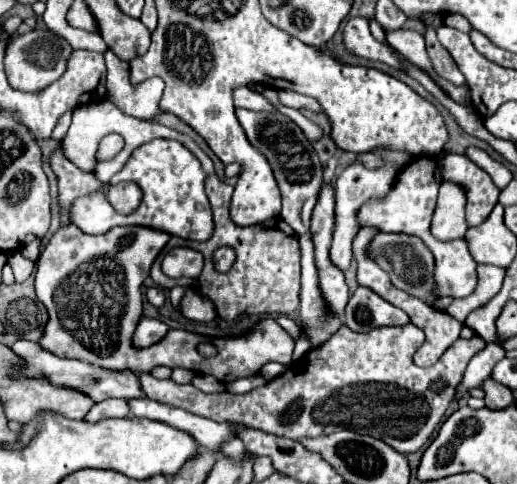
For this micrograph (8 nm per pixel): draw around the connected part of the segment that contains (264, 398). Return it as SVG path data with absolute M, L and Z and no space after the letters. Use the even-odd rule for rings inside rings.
M405 324L405 326L387 326L387 328L375 328L375 330L371 330L371 332L367 332L367 334L359 334L359 332L353 332L353 330L349 330L347 326L341 326L327 342L323 342L321 346L317 346L317 348L313 348L311 352L307 352L301 360L297 360L297 362L293 362L289 368L287 368L287 372L283 374L283 376L279 376L279 378L275 378L275 380L271 380L271 382L267 382L265 386L261 386L261 388L255 388L255 390L251 390L251 392L247 392L247 394L231 394L231 392L221 392L221 394L205 394L205 392L201 392L201 390L197 390L195 386L191 386L191 384L185 384L185 386L179 386L179 384L175 384L173 380L157 380L157 378L153 378L151 374L143 374L143 376L139 376L139 382L141 382L141 388L143 388L143 394L147 396L147 398L151 398L151 400L163 400L163 404L175 404L175 406L179 406L179 408L183 408L183 410L187 410L187 412L195 412L195 414L199 414L199 416L207 416L207 418L211 418L211 420L223 420L223 422L235 422L235 424L243 424L243 426L251 426L251 428L259 428L259 430L263 430L263 432L271 432L271 434L279 434L279 436L283 436L283 438L291 438L291 440L301 440L301 438L317 438L317 436L329 436L331 432L337 432L337 430L351 430L351 432L357 432L357 434L369 434L369 436L375 436L375 438L379 438L379 440L383 440L385 444L389 444L389 446L393 446L395 450L399 450L401 454L409 454L409 452L417 452L419 448L423 448L423 440L425 440L425 434L433 434L433 430L435 430L435 426L441 422L441 418L443 418L443 414L445 414L445 410L447 410L447 406L451 404L451 400L455 398L455 392L457 392L457 388L459 388L459 384L461 384L461 380L463 380L463 374L465 374L465 368L467 368L467 364L469 364L469 360L485 346L485 340L481 340L479 336L473 336L471 340L463 340L463 338L459 338L455 344L451 344L445 352L443 352L443 356L439 358L439 362L435 364L435 366L431 366L431 368L417 368L415 364L413 364L413 354L415 354L415 350L421 346L421 342L425 340L425 334L417 328L417 326L413 326L413 324ZM381 406L387 406L387 412L385 412L385 416L381 414L381 410L377 412L375 408L381 408Z

